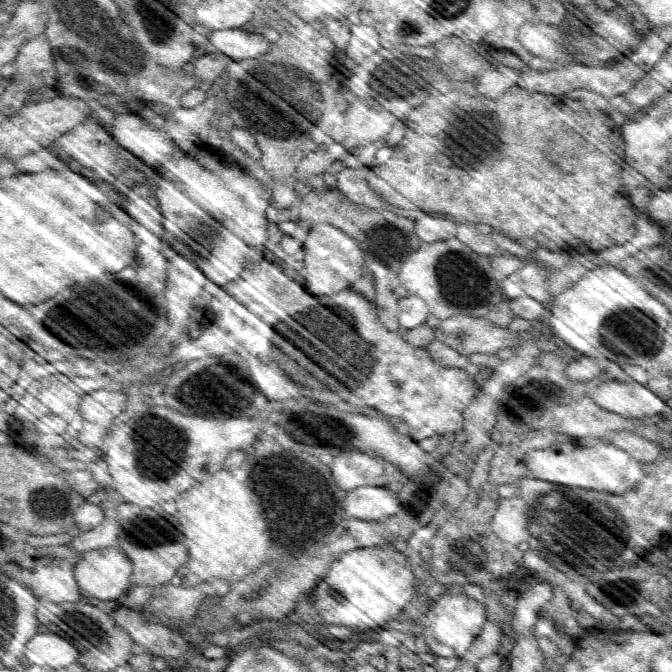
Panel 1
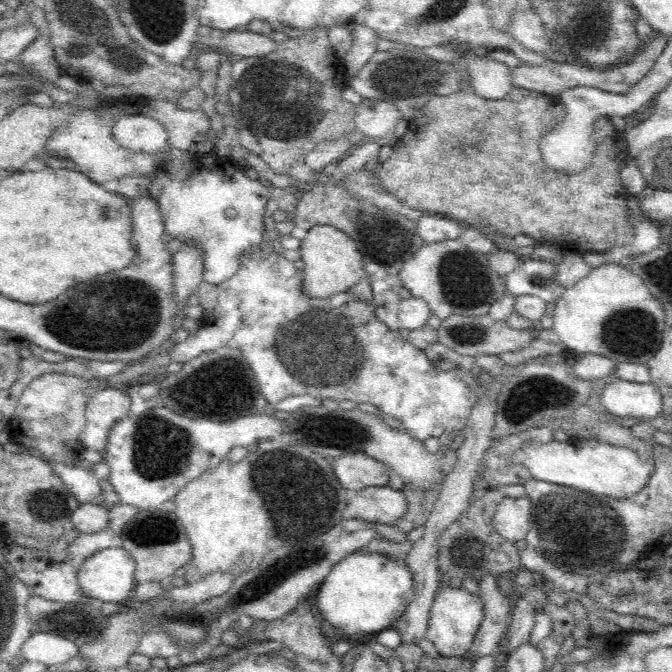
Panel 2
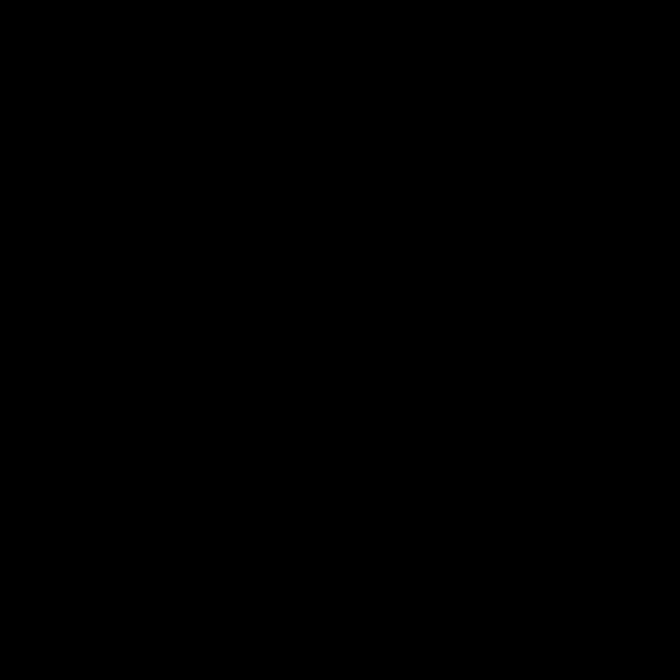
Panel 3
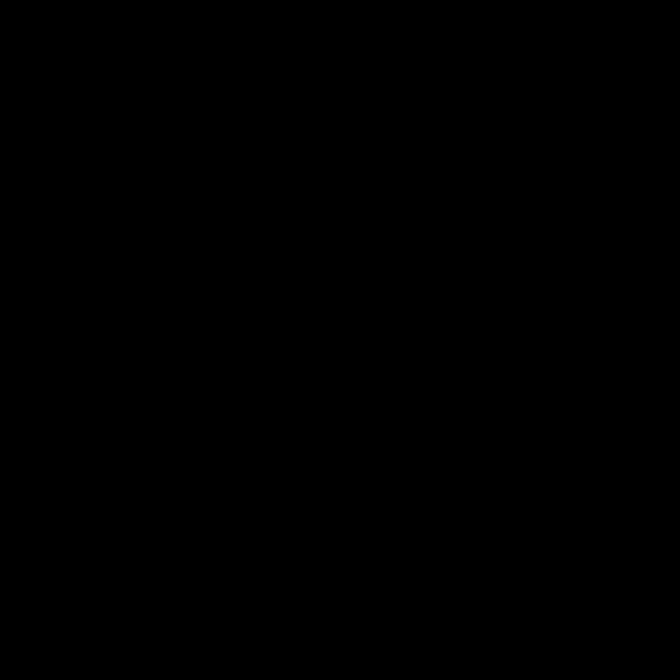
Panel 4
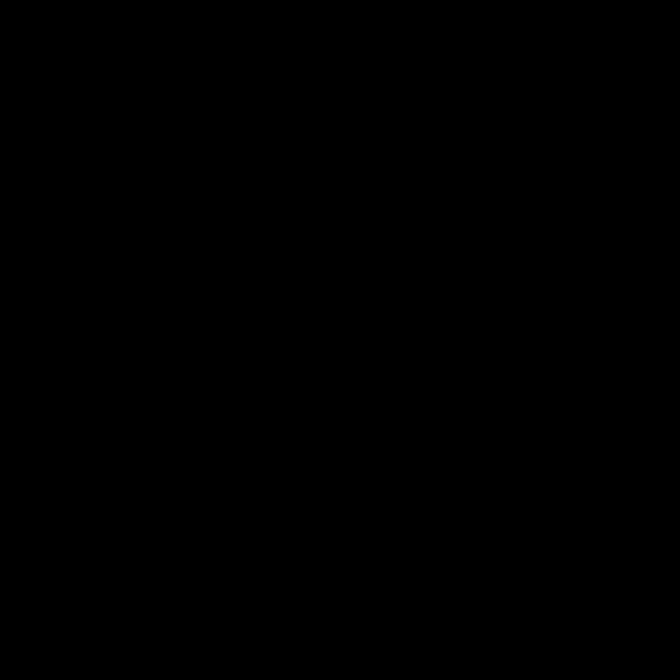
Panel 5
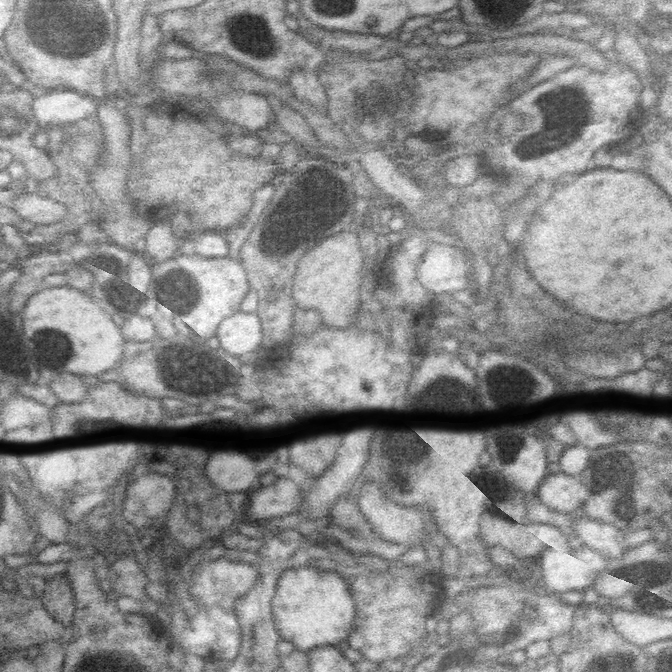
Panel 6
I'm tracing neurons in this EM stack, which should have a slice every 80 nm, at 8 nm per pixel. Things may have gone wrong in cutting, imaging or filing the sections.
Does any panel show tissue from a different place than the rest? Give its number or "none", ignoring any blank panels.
none

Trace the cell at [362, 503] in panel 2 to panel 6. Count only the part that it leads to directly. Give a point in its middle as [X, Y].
[283, 497]

